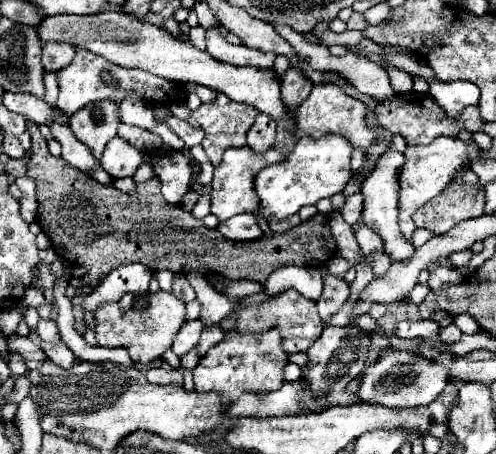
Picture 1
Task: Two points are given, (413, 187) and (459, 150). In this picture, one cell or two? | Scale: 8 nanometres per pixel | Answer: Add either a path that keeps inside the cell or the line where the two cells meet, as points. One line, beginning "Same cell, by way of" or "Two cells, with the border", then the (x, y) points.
Same cell, by way of (437, 172)

